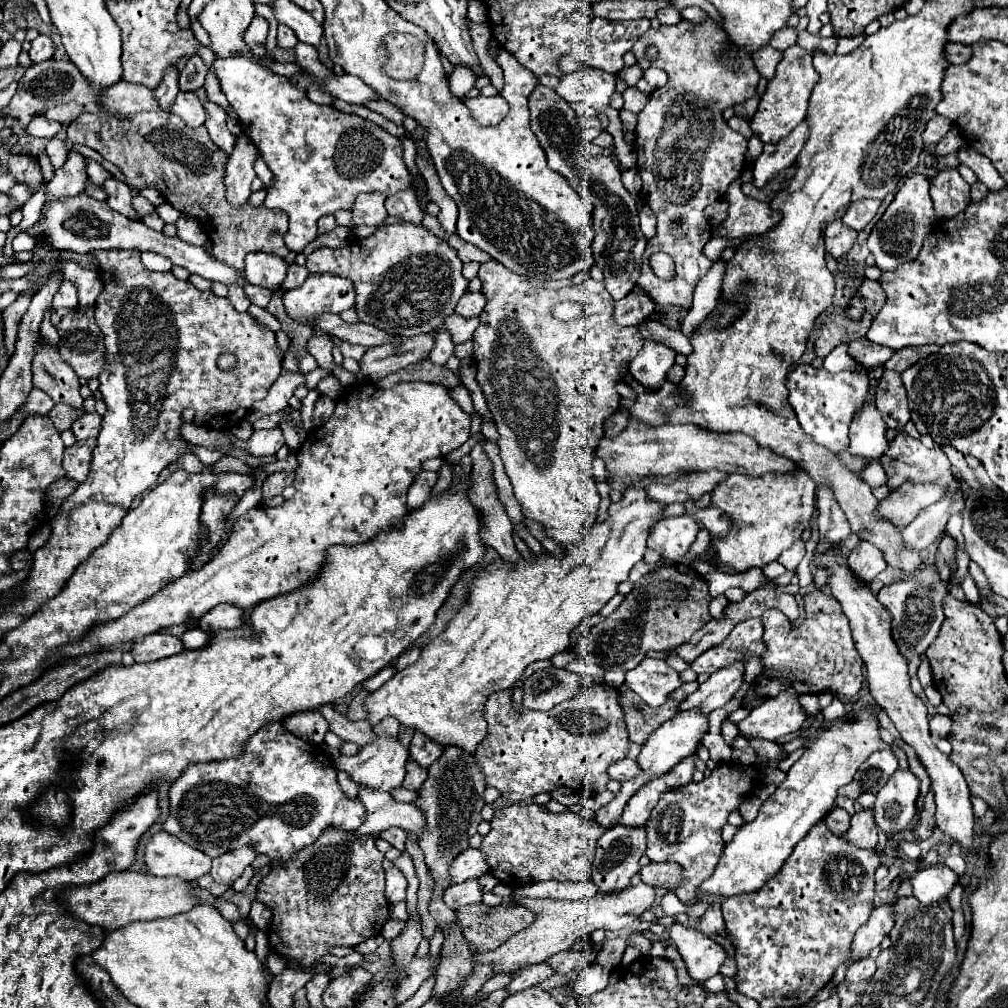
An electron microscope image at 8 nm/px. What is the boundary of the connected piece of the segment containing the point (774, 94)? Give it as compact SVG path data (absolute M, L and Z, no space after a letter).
M797 45L785 49L783 59L777 65L775 77L767 83L761 103L751 119L753 133L763 143L777 143L779 139L789 135L789 131L793 131L793 127L797 127L797 123L801 123L801 119L805 119L807 107L809 107L809 95L815 85L817 85L817 71L813 69L811 55Z

